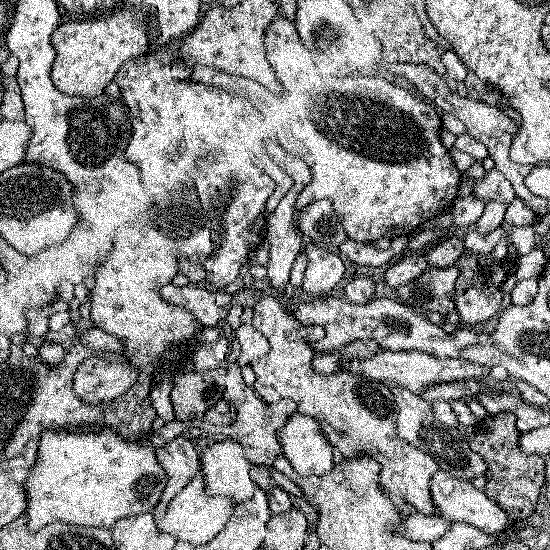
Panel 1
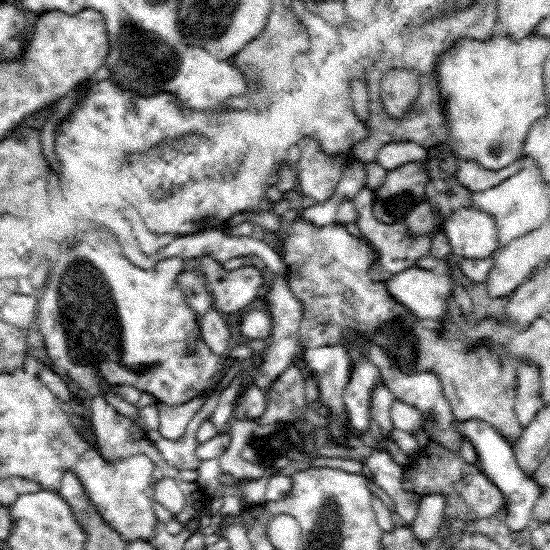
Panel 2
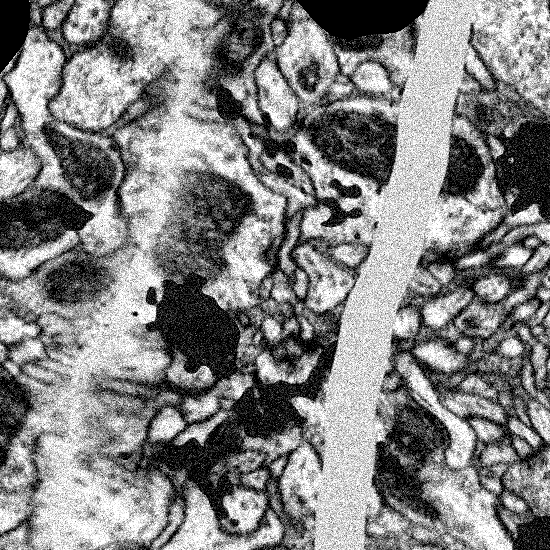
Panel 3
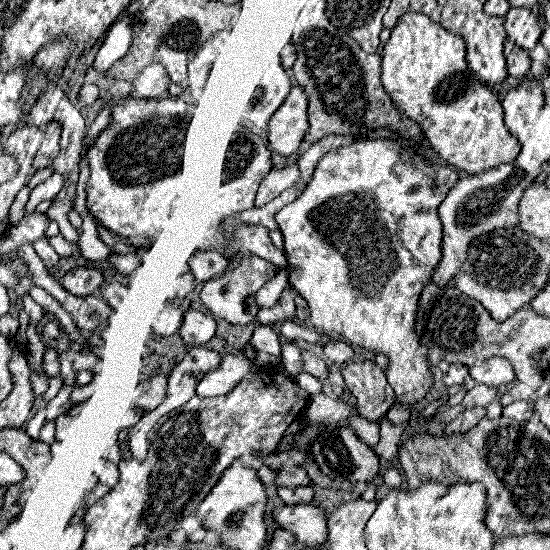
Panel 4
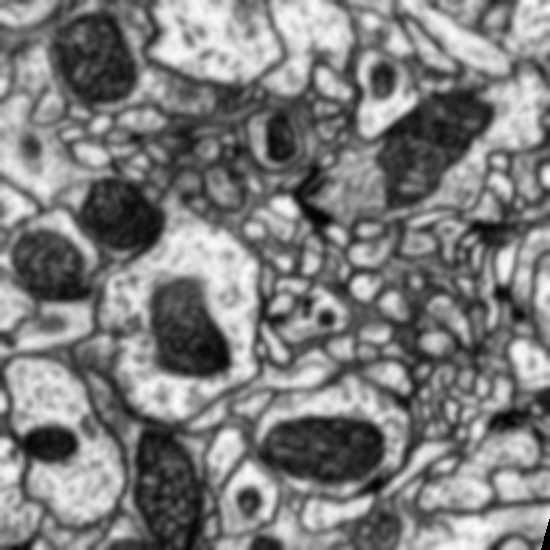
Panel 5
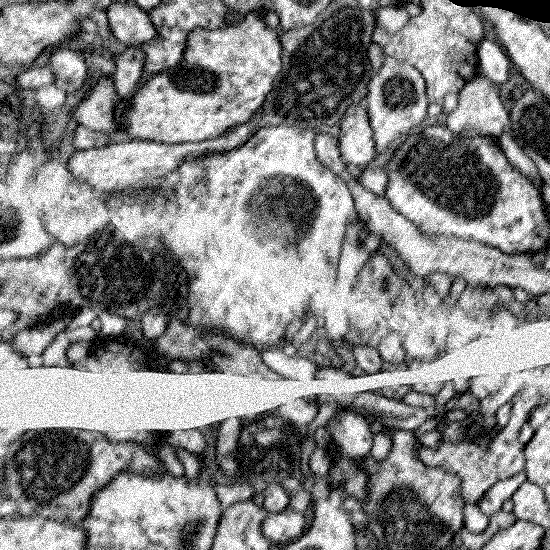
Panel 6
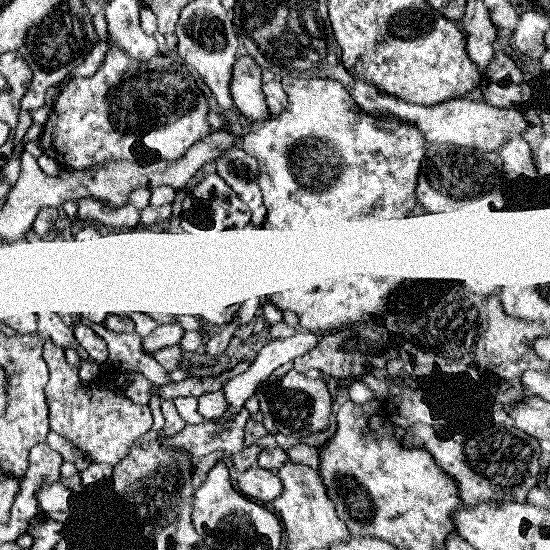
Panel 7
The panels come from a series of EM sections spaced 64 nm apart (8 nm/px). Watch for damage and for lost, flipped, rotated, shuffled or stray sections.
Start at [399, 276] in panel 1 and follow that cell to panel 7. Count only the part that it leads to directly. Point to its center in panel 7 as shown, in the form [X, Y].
[166, 335]

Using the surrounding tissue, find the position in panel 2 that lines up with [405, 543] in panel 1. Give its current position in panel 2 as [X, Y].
[541, 392]

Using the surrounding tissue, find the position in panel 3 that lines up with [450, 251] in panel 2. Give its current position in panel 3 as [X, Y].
[255, 496]

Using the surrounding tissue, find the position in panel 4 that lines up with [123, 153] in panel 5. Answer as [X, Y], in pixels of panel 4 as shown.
[460, 383]

